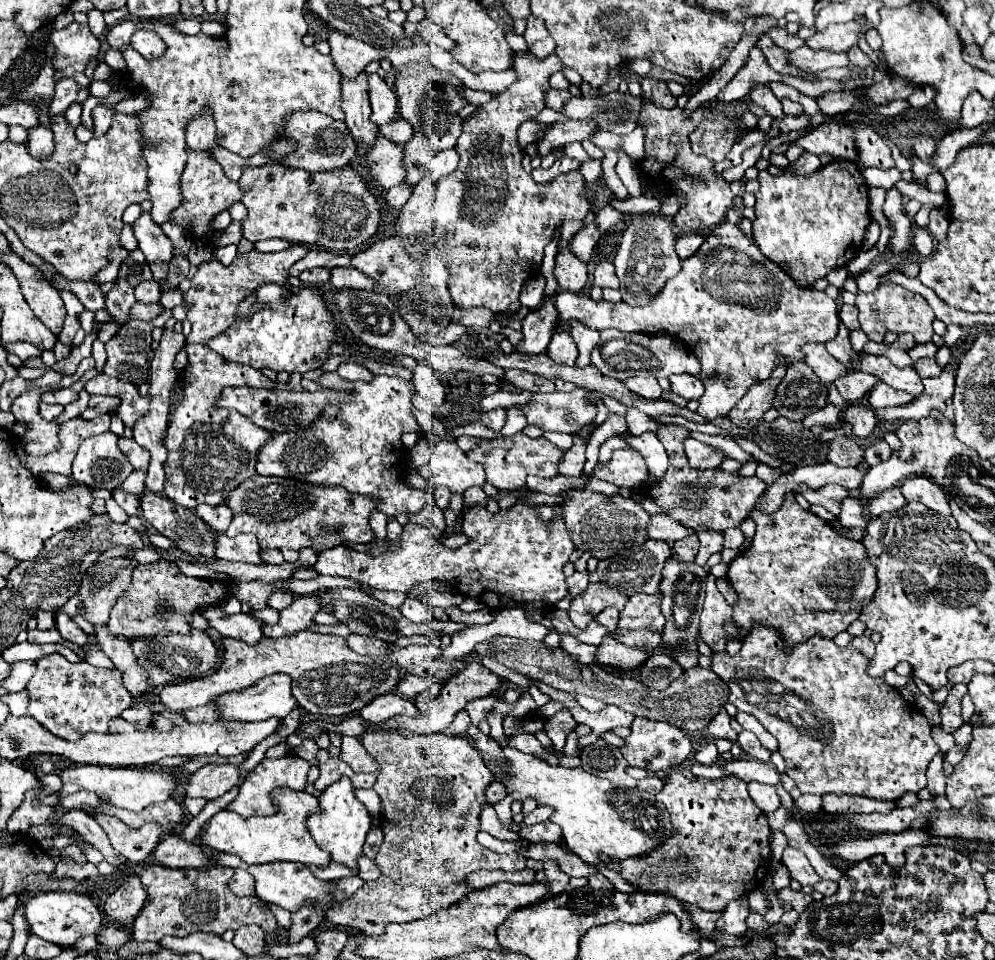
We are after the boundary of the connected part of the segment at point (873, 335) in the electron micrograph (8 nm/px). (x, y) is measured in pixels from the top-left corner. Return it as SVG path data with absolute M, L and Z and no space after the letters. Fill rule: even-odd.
M886 283L886 285L880 285L872 293L859 292L856 295L856 307L860 309L862 331L866 333L869 340L883 341L888 332L912 333L916 343L928 343L934 335L934 331L932 331L932 321L934 321L932 307L926 303L926 299L922 295L910 293L908 289L904 289L900 285Z

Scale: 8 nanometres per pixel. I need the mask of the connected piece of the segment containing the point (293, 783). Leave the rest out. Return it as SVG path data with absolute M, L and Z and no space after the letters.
M286 755L282 759L264 759L260 765L256 765L250 773L250 779L240 787L238 797L228 805L228 811L234 811L242 817L252 817L252 815L274 815L278 807L272 803L272 791L278 787L288 787L292 791L304 791L306 787L306 775L308 775L310 763L292 755Z

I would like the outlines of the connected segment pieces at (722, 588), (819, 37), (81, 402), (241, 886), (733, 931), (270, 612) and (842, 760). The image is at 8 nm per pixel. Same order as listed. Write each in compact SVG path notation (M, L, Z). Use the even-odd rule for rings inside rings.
M717 579L716 585L718 590L722 593L723 597L727 600L727 602L733 606L737 601L736 593L727 579Z
M864 19L862 23L834 23L828 25L822 33L816 33L810 39L806 39L806 45L810 49L830 49L836 53L846 53L848 49L856 47L860 35L868 33L870 29L872 25L868 23L868 19Z
M86 390L80 392L79 398L64 407L62 414L54 420L58 425L65 423L66 421L79 416L88 407L90 395Z
M238 871L237 878L233 877L233 885L230 883L230 890L238 897L250 896L255 893L254 879L248 872ZM247 877L248 882L247 882ZM237 882L237 885L235 884Z
M742 899L732 901L718 919L716 929L722 933L730 933L734 937L742 937L746 931L746 917L748 917L748 901Z
M266 607L266 609L262 609L262 611L252 611L252 615L258 617L258 619L262 619L262 621L268 623L268 625L278 623L278 617L280 617L280 613L274 611L274 609L270 609L270 607Z
M754 621L742 641L742 649L736 655L716 651L710 667L728 685L728 701L736 705L738 711L754 715L778 739L778 751L788 763L786 775L796 781L796 787L802 793L860 795L878 801L898 801L904 793L918 793L926 787L928 763L940 749L932 741L932 725L928 719L918 713L914 705L904 701L898 689L890 687L880 677L870 677L866 673L868 663L870 659L854 647L838 647L832 639L819 634L794 645L792 653L784 653L780 632ZM756 675L762 675L766 681L780 683L788 693L794 693L804 701L762 701L766 695L752 693Z

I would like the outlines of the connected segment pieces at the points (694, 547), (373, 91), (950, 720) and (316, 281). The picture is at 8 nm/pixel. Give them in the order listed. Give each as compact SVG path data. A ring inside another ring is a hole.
M690 533L686 539L680 539L674 543L674 555L672 559L678 561L678 563L684 563L684 561L694 561L698 553L698 535Z
M368 73L368 97L372 105L372 119L376 125L390 123L390 119L396 117L396 95L392 89L384 83L384 79L378 77L378 73Z
M954 685L944 707L940 709L940 717L942 717L942 729L946 733L954 733L956 729L960 729L964 725L964 719L960 715L960 699L966 695L968 687L966 685Z
M316 267L316 269L306 269L306 271L302 271L298 279L300 279L302 285L306 285L306 287L318 287L318 285L328 283L330 275L328 275L328 269Z

